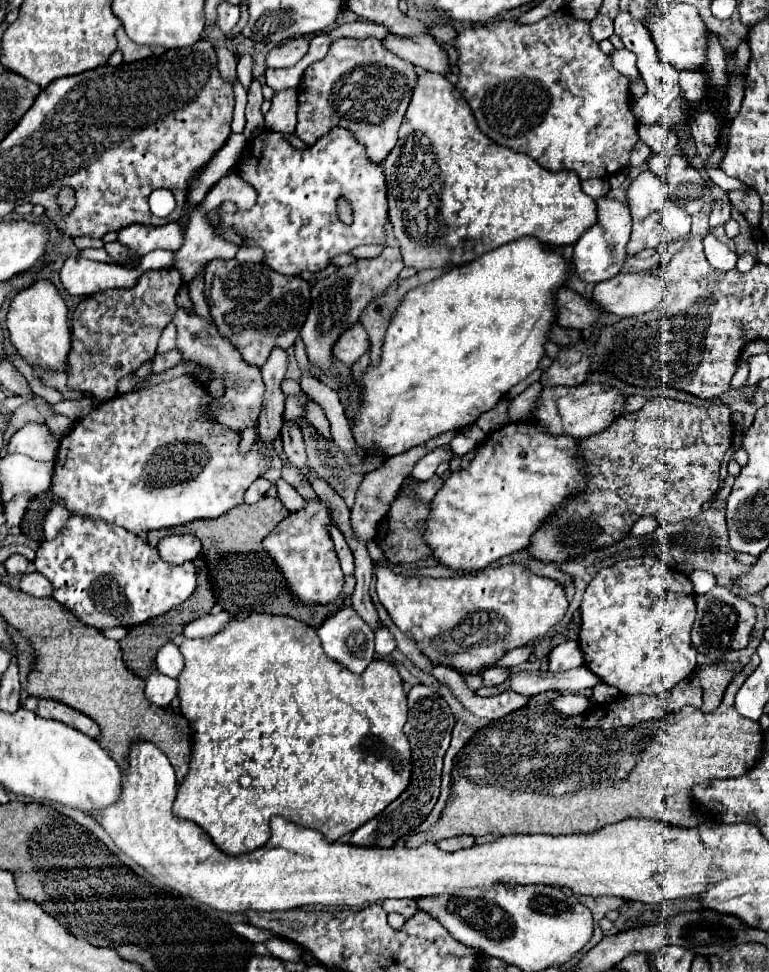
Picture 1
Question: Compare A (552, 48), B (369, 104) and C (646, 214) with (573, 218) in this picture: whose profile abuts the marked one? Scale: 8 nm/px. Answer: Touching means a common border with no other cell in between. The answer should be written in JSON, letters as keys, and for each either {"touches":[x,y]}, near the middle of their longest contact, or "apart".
{"A":{"touches":[506,145]},"B":{"touches":[403,120]},"C":"apart"}

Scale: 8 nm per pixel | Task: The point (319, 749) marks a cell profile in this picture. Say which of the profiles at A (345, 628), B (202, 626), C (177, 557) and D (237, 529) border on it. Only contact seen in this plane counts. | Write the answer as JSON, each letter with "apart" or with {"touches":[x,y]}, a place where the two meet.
{"A":{"touches":[337,660]},"B":{"touches":[212,635]},"C":"apart","D":{"touches":[282,614]}}

